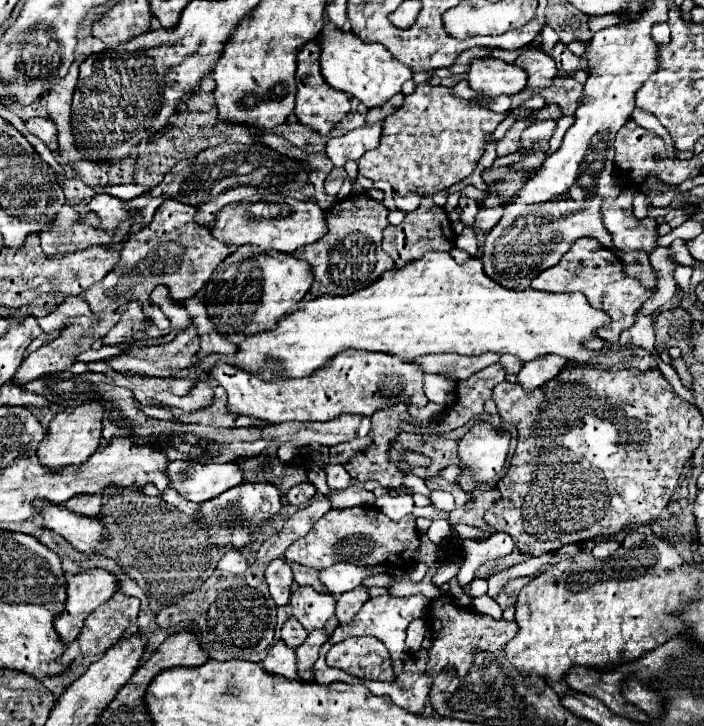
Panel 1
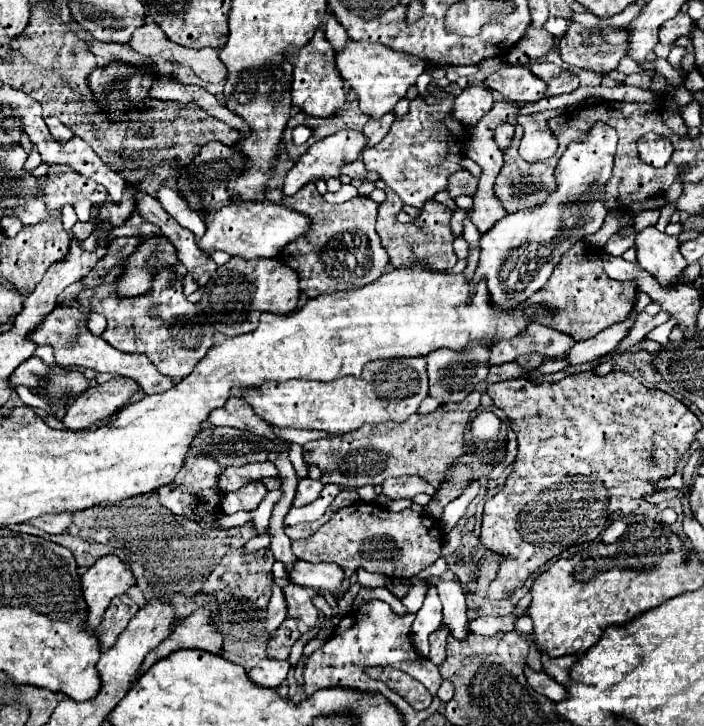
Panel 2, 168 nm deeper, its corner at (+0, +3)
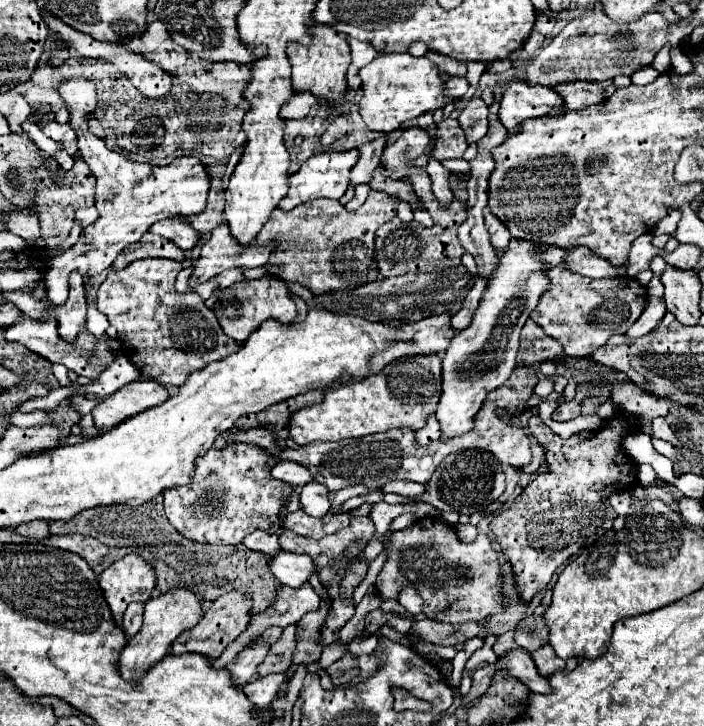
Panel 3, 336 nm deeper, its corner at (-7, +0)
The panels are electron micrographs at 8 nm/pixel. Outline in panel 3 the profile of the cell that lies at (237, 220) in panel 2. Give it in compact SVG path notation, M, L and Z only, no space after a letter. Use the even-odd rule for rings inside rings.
M221 223L211 231L209 239L203 243L189 285L197 287L199 283L209 281L211 277L219 275L223 269L229 267L265 267L267 265L265 261L269 261L269 251L271 245L255 245L255 243L247 245L247 249L241 249L235 237L231 237L227 225Z

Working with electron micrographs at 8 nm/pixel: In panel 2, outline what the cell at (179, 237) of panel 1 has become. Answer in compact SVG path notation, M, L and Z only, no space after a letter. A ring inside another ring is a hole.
M152 236L132 258L126 260L124 276L118 282L120 296L138 296L146 294L152 286L152 278L156 272L160 272L164 266L166 268L176 268L178 256L176 248L170 244L168 238L164 236Z

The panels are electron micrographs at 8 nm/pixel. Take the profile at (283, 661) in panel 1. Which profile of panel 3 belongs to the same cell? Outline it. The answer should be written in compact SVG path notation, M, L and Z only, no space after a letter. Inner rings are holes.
M271 673L267 677L249 681L247 685L243 685L243 691L251 699L251 703L255 703L255 709L265 709L271 705L271 701L275 699L275 695L285 679L287 679L285 673Z

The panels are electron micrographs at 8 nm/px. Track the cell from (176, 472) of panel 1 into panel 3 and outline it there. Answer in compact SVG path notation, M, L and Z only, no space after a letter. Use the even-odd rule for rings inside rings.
M279 461L273 467L273 477L281 479L281 481L293 485L293 487L297 487L297 485L303 487L313 479L311 473L303 465L297 465L297 463L291 463L291 461Z

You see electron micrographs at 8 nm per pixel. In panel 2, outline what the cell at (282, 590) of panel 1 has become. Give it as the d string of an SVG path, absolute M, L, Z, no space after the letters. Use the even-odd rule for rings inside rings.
M274 584L272 586L272 598L270 598L270 604L266 608L266 616L264 616L264 630L266 634L272 634L286 618L286 602L284 602L284 594L282 590Z

